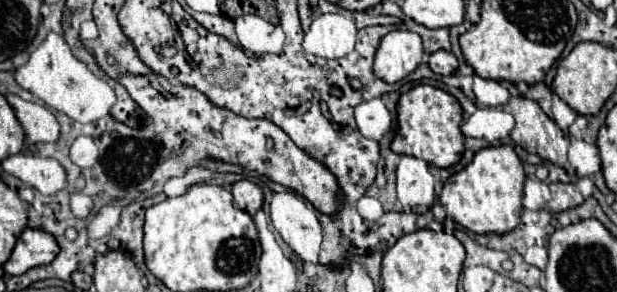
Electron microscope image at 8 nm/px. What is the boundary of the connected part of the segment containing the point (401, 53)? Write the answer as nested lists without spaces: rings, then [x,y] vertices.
[[[393,30],[381,38],[375,52],[375,76],[387,84],[399,82],[419,66],[421,56],[423,44],[415,32]]]

